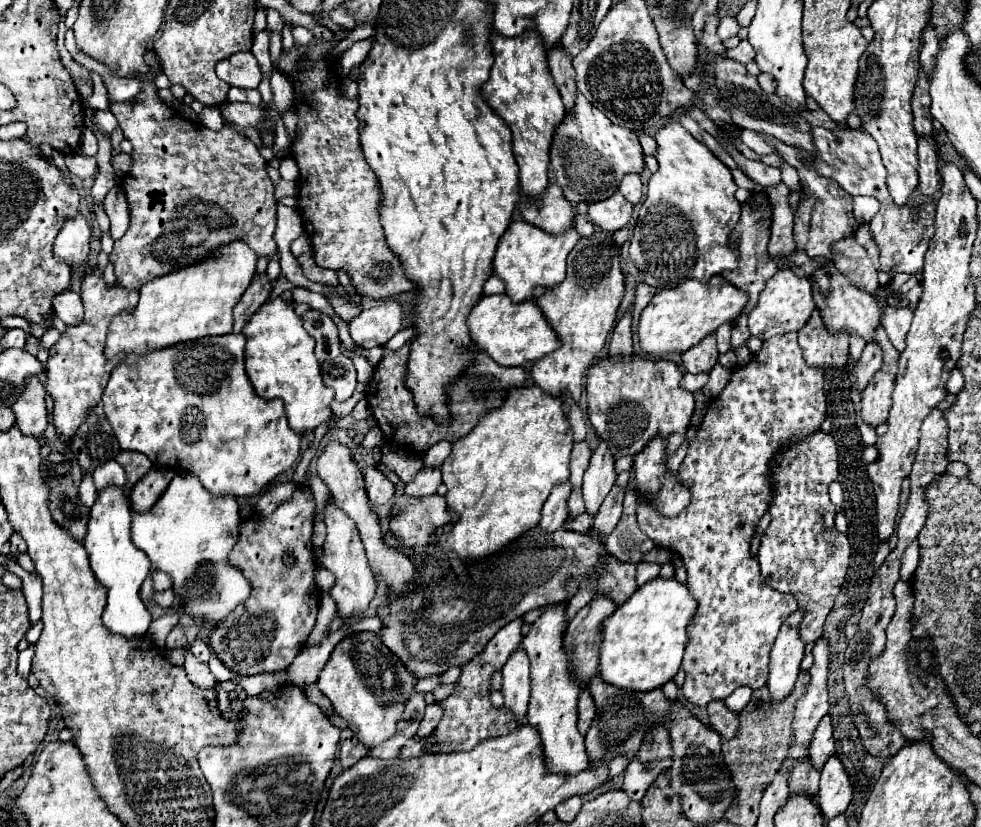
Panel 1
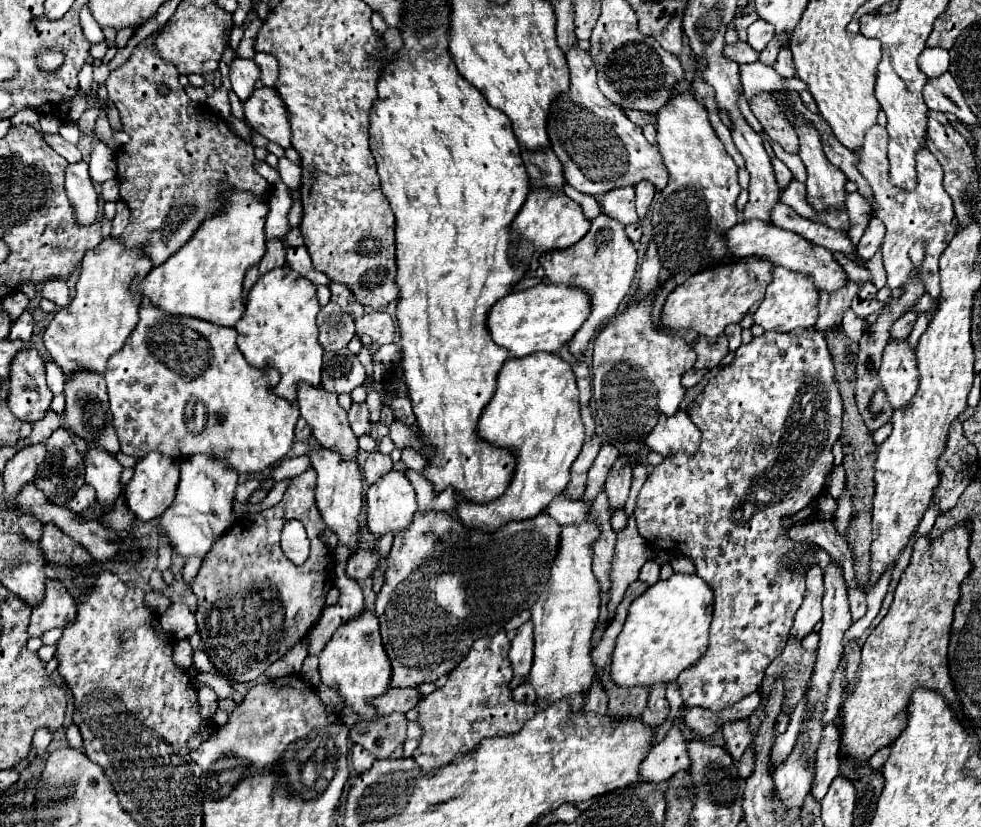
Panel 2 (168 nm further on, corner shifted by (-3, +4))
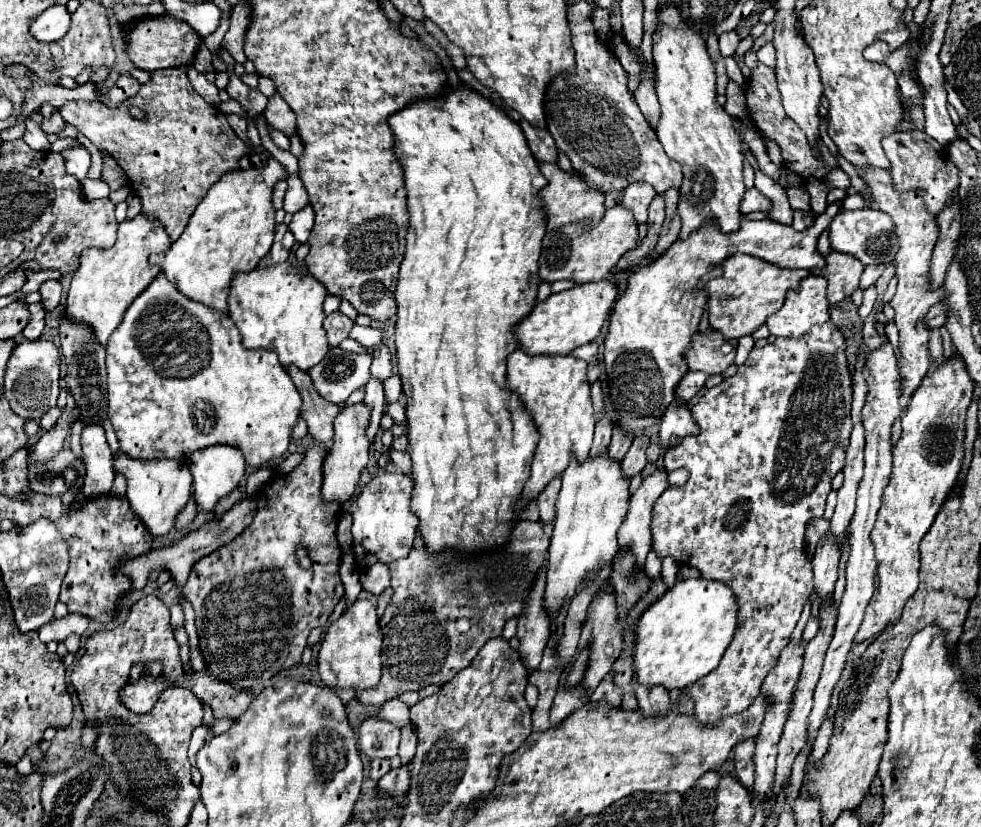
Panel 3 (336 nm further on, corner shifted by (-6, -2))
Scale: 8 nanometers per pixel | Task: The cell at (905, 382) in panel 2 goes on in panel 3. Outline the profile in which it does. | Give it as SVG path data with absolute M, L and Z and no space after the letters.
M856 168L858 176L866 182L872 200L878 210L890 214L896 226L896 236L898 236L898 252L894 258L896 266L896 278L898 278L898 290L896 296L892 298L890 306L896 310L894 322L900 330L900 392L904 396L914 394L918 390L922 378L928 372L930 366L930 354L928 354L928 328L924 326L924 316L930 310L930 306L938 304L942 300L942 290L930 290L928 286L928 264L932 256L934 242L938 238L938 224L936 218L930 216L922 200L914 192L896 192L890 186L890 174L882 168Z

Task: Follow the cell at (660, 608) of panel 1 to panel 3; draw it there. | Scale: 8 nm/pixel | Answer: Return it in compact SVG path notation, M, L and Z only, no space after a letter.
M680 580L662 598L650 604L638 620L634 644L636 682L684 690L712 672L728 648L736 626L736 602L732 590L716 580Z

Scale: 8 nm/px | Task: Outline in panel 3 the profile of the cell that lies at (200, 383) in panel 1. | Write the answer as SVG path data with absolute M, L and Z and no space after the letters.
M162 274L156 276L156 280L130 304L130 308L124 314L122 324L118 326L118 330L110 336L110 342L106 346L106 366L108 366L108 416L110 422L114 426L114 432L118 436L120 448L126 456L130 458L172 458L172 460L184 460L190 458L192 452L208 448L208 446L216 446L216 444L228 444L234 448L240 448L244 454L244 460L248 466L252 468L260 468L276 458L280 458L290 444L292 438L292 428L296 426L298 418L300 418L300 394L296 390L296 386L292 384L288 372L280 366L278 356L274 352L268 350L242 350L242 342L240 342L240 334L238 328L234 326L234 322L230 320L230 316L222 316L220 312L192 302L186 296L182 298L182 294L176 290L174 284L170 284Z

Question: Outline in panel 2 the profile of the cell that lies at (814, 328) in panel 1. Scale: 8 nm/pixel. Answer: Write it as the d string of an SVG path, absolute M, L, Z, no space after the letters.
M847 278L847 284L837 292L819 292L819 304L817 304L819 320L815 328L823 332L839 328L843 312L851 306L851 300L857 294L857 290L859 290L859 284Z

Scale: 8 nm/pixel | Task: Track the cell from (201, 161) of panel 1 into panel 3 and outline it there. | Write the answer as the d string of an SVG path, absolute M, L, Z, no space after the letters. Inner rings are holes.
M164 68L164 70L154 70L150 80L140 86L138 94L132 98L126 98L116 110L106 108L98 100L90 102L66 102L62 108L58 108L62 118L76 126L80 134L84 134L98 150L110 152L110 156L122 166L122 170L128 176L130 190L138 194L142 202L142 212L150 220L158 220L166 234L170 236L172 242L180 238L184 232L194 208L200 204L200 200L206 196L212 184L220 180L230 170L240 168L240 158L250 156L252 148L240 140L230 124L226 122L226 116L212 104L208 104L200 94L194 92L190 86L184 68ZM130 108L144 108L146 116L144 118L134 118L130 116Z

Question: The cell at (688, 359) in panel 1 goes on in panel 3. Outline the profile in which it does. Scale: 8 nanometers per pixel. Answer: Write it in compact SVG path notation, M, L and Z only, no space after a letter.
M706 330L694 334L692 348L686 352L686 362L690 370L700 370L704 374L722 374L730 364L734 364L734 354L734 342L724 342L716 330Z

